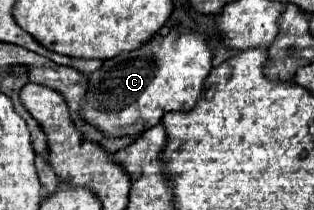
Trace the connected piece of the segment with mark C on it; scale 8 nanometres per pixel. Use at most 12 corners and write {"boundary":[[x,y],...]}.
{"boundary":[[202,33],[158,37],[88,75],[82,119],[132,137],[190,111]]}

